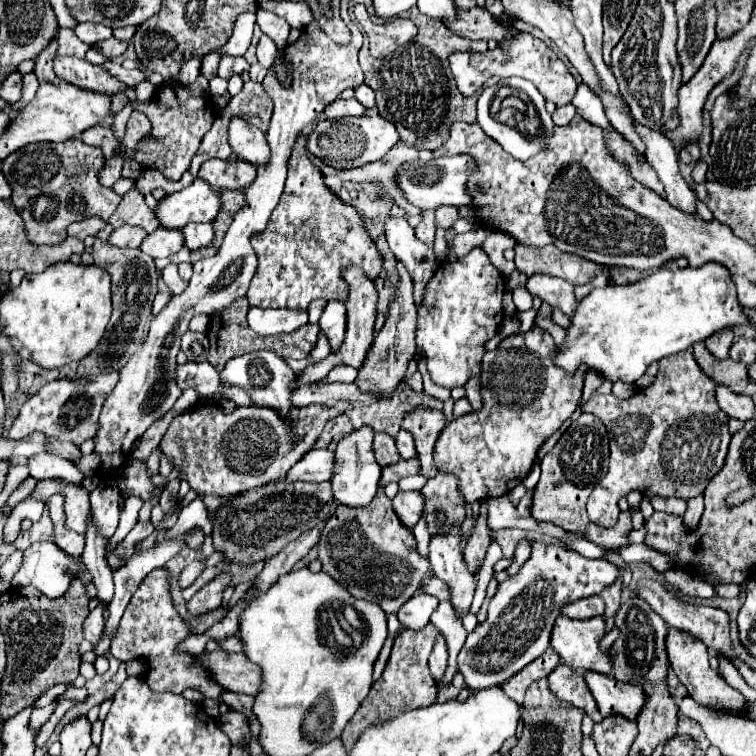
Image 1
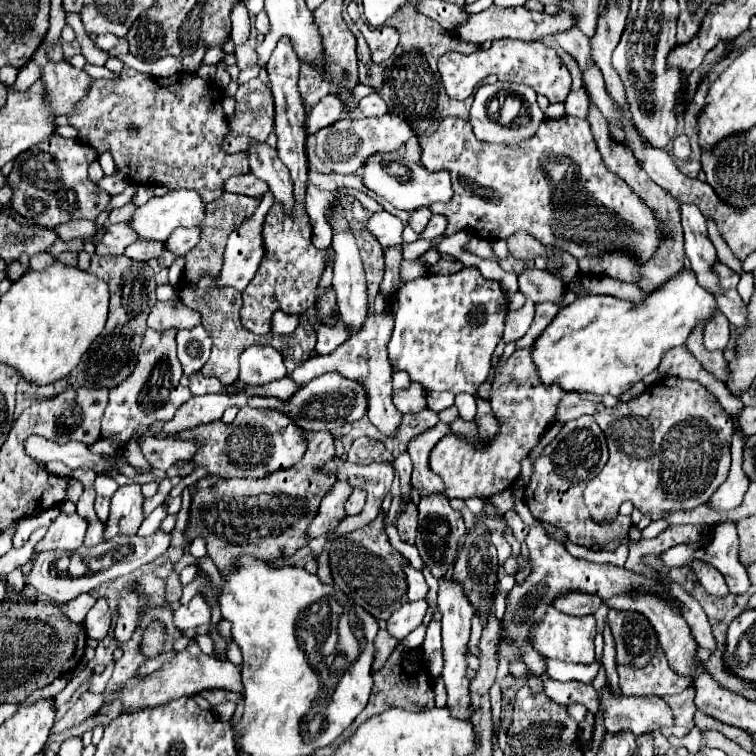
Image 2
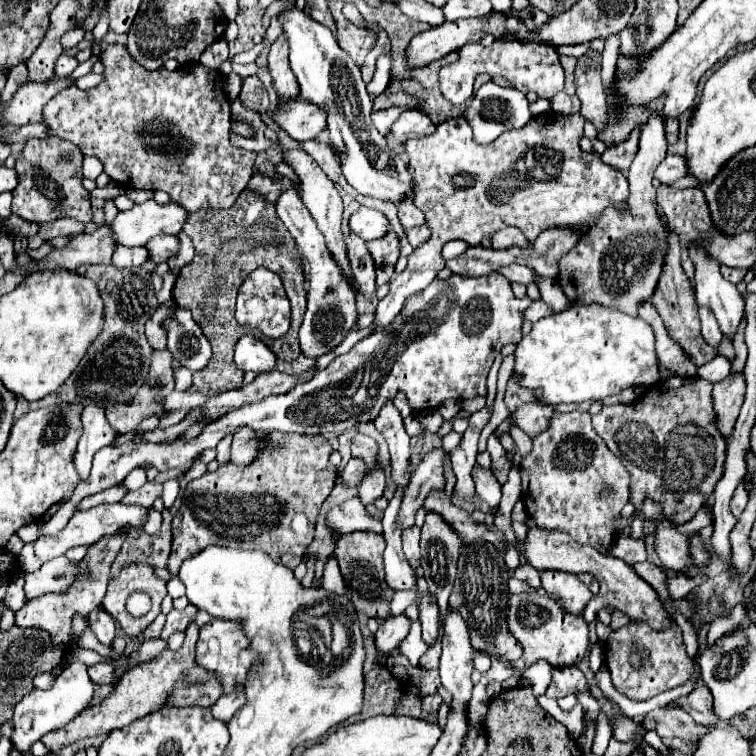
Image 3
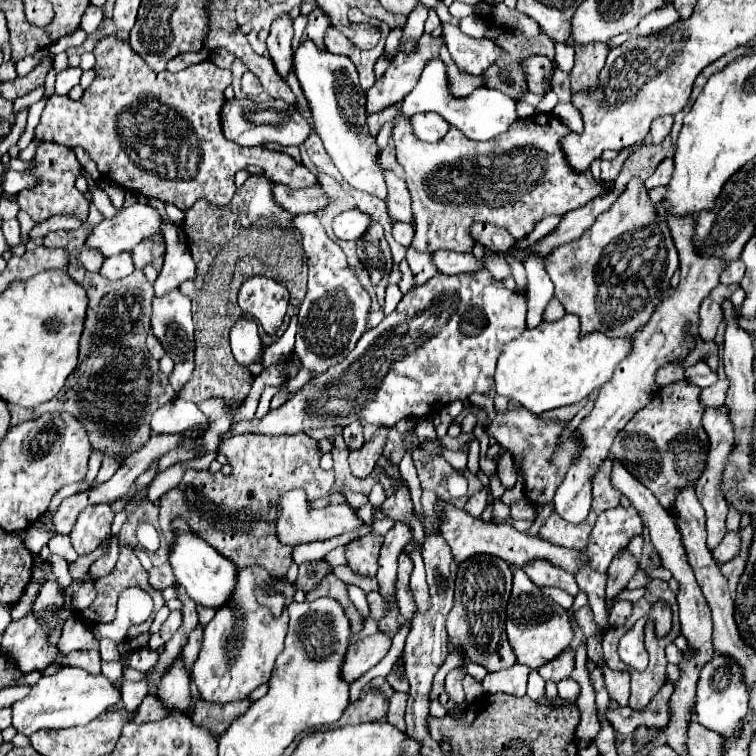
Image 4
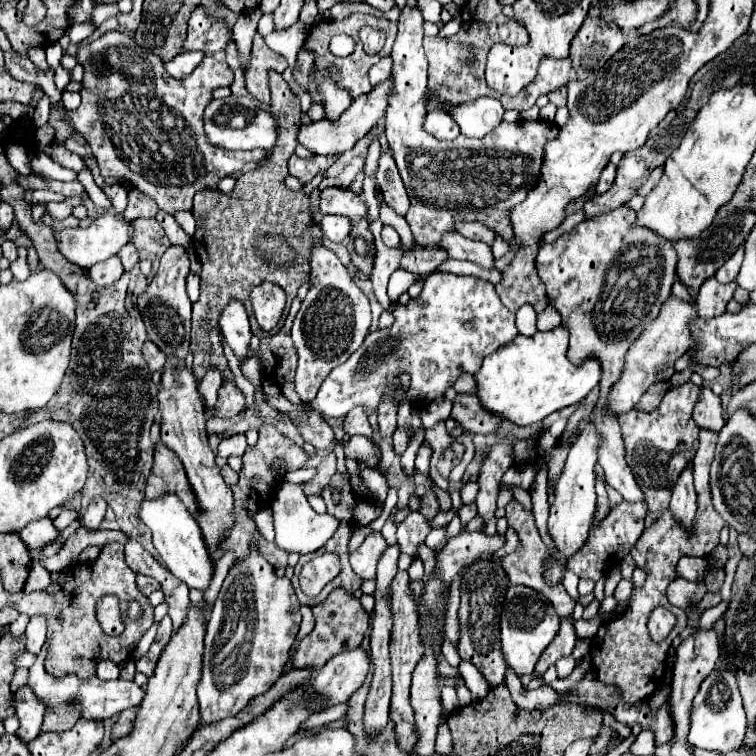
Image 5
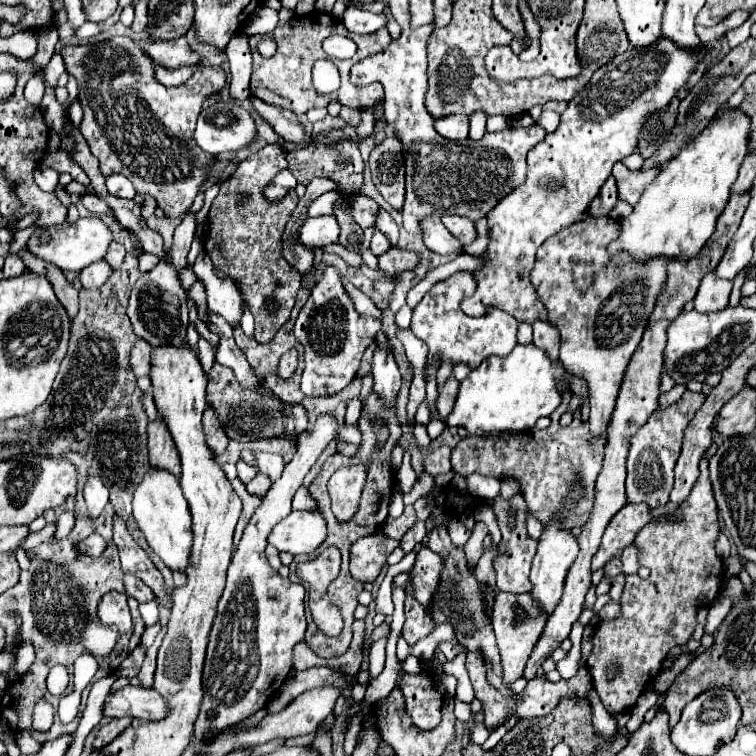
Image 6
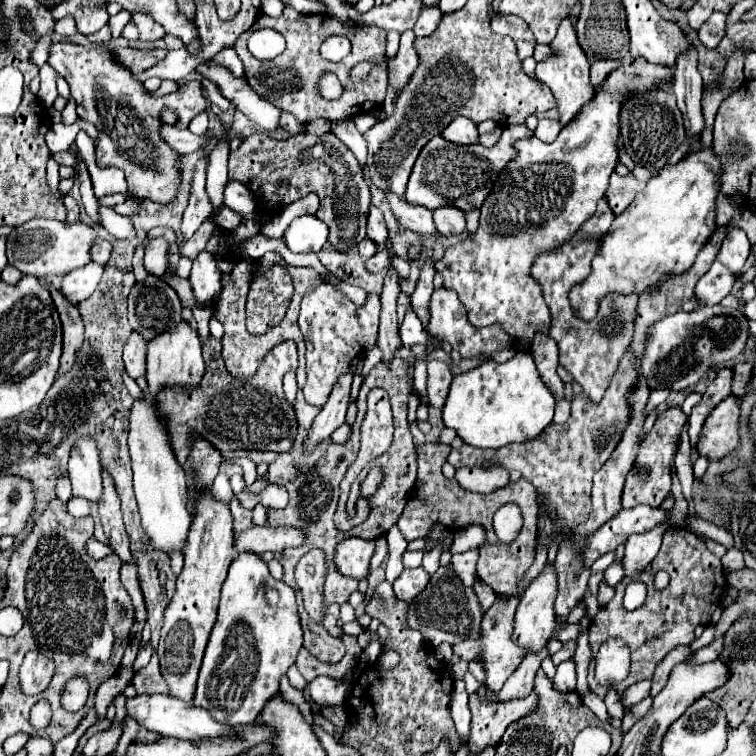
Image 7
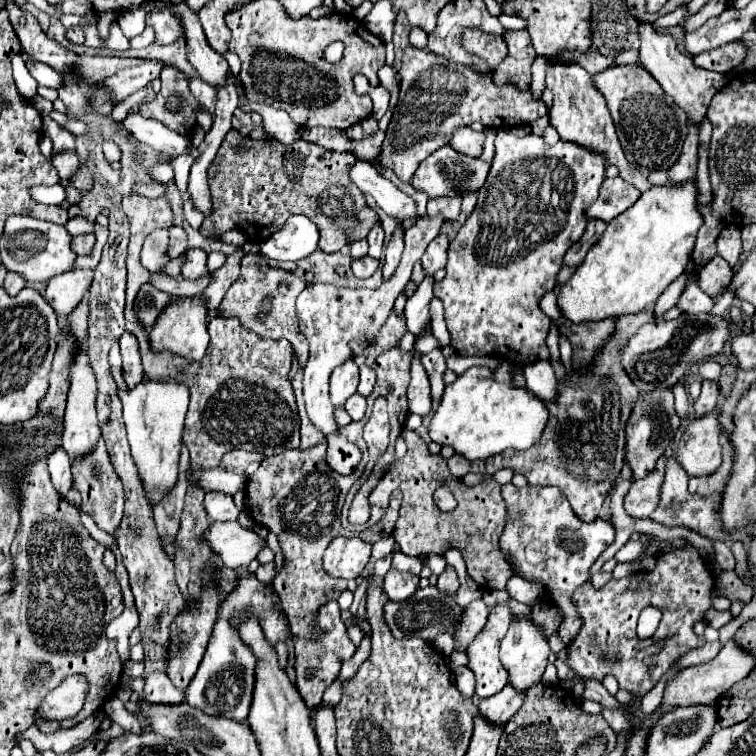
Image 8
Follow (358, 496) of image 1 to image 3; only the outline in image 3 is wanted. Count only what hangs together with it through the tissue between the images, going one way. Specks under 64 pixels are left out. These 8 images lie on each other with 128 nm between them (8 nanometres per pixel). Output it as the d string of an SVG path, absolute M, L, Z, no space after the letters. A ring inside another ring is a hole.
M350 498L332 508L326 514L326 526L332 532L346 534L346 532L376 532L382 534L382 522L368 516L364 504L358 498Z

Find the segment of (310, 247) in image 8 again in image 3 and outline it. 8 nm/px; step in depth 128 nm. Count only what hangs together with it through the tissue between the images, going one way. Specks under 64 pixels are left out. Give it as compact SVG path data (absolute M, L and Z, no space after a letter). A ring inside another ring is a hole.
M360 206L348 220L348 226L354 234L358 234L362 240L376 240L388 232L388 220L382 212Z

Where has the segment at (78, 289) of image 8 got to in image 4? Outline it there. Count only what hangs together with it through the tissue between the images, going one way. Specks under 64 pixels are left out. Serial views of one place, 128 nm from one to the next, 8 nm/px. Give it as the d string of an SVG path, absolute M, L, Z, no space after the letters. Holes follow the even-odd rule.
M122 252L116 254L112 258L106 258L102 268L100 268L100 276L104 276L106 280L120 280L130 276L132 272L132 260L130 260L130 252Z

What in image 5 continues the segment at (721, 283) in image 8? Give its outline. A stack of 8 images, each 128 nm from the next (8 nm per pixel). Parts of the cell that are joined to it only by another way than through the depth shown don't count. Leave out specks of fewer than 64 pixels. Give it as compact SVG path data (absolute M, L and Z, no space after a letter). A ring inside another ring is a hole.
M714 276L708 278L696 296L696 312L704 318L720 316L726 312L726 304L732 300L732 294L736 290L736 282L720 284Z

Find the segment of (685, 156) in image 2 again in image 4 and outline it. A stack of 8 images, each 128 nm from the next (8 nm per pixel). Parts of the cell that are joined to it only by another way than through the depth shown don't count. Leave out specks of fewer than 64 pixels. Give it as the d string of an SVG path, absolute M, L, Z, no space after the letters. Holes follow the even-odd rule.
M666 115L655 119L651 124L650 138L653 143L660 144L670 133L674 123L674 118L671 115Z

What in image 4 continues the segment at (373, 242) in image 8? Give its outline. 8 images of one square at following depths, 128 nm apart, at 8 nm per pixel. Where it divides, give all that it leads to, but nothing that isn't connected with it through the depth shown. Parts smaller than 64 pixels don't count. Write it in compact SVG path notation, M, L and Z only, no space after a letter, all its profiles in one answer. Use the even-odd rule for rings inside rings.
M274 184L274 198L276 202L280 202L282 208L286 208L292 214L316 212L330 204L330 198L320 186L308 188L308 190L292 190L292 188L282 188Z

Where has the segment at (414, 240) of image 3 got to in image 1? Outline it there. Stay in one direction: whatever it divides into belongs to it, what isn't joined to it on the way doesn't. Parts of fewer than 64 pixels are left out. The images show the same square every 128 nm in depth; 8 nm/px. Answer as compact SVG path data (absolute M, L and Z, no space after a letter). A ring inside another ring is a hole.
M444 206L444 208L438 208L438 210L436 210L436 228L444 228L444 230L448 230L456 220L458 220L458 216L456 216L456 208L452 208L452 206Z

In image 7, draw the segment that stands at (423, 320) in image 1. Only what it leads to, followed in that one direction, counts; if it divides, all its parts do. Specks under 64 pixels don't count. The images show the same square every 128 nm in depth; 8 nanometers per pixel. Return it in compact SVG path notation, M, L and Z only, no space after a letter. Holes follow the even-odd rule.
M438 288L434 290L432 294L432 300L430 300L430 314L432 314L432 320L430 320L430 332L434 336L442 336L446 338L454 350L460 352L462 358L470 358L470 356L490 356L502 348L510 348L512 346L512 338L500 328L500 326L488 326L488 328L472 328L472 324L468 324L466 320L466 312L464 312L464 306L460 304L456 292L448 292L446 288Z

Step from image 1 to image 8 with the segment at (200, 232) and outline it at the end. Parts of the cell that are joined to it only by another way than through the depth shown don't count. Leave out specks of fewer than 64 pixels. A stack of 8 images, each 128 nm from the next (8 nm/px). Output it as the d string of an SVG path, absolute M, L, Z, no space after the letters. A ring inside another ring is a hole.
M82 234L82 236L74 236L72 238L72 250L76 254L88 254L94 248L94 236L92 234Z

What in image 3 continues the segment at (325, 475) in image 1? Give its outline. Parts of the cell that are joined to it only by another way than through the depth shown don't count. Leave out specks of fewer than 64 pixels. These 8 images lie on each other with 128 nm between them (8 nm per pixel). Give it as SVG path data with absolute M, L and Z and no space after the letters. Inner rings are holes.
M382 470L366 474L364 480L362 480L362 486L360 486L360 500L362 500L362 504L366 504L366 506L374 504L374 500L382 496L384 484L386 484L386 476L384 476ZM333 556L328 558L324 566L321 585L325 590L335 594L344 594L348 591L338 562Z

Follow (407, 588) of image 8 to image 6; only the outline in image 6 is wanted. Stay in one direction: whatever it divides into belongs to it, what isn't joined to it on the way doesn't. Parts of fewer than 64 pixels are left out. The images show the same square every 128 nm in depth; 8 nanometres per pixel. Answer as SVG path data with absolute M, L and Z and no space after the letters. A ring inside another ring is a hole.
M427 546L420 548L416 555L416 562L410 568L410 584L412 584L412 596L428 608L428 600L432 600L432 592L436 592L436 584L440 580L442 572L442 560L440 556Z

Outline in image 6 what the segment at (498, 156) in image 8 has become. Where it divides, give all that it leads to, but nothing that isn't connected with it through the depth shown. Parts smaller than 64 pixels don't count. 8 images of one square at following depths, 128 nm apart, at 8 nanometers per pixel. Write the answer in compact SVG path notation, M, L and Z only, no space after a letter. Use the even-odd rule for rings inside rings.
M664 38L660 40L660 44L656 44L656 48L630 48L594 72L588 86L582 92L578 92L574 100L568 102L568 108L562 114L560 128L554 134L548 134L544 142L536 144L536 148L528 152L528 172L524 184L516 186L492 208L492 212L486 214L490 244L482 254L484 266L472 272L476 280L476 292L464 298L460 304L460 308L468 312L468 316L484 316L486 308L492 306L512 314L518 322L532 324L536 320L546 320L544 304L540 304L536 290L530 284L530 270L538 246L548 236L554 236L556 232L584 218L588 204L598 196L600 188L610 178L612 166L636 150L640 124L644 124L648 116L654 116L660 108L670 104L670 100L676 96L676 88L688 82L690 74L694 72L700 60L700 52L684 52L676 48L668 38Z

